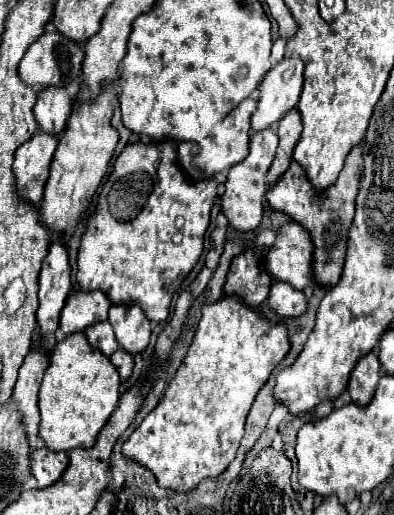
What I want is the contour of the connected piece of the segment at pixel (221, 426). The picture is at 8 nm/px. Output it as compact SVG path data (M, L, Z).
M251 249L233 257L229 273L227 273L227 281L223 285L225 297L221 297L219 301L209 303L201 309L201 319L199 319L195 337L193 337L189 351L185 353L181 365L177 367L175 377L167 385L163 399L143 419L143 423L131 433L131 437L123 443L121 453L127 459L137 461L143 467L147 467L155 475L159 487L173 489L177 493L189 493L203 479L221 475L227 469L227 465L235 459L239 441L243 437L245 419L255 401L255 395L267 383L275 365L289 351L287 327L281 323L273 325L265 317L261 317L259 313L253 311L267 299L269 287L271 287L271 277L267 275L265 269L261 269L261 263L251 253Z

